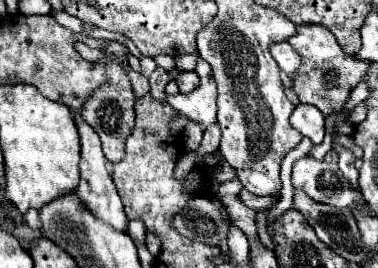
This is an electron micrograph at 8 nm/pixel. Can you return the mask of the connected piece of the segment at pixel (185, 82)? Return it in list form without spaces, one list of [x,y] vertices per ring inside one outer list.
[[[191,71],[191,73],[179,73],[175,77],[175,83],[179,85],[181,93],[189,93],[189,91],[193,91],[199,85],[199,77],[197,77],[195,71]]]

